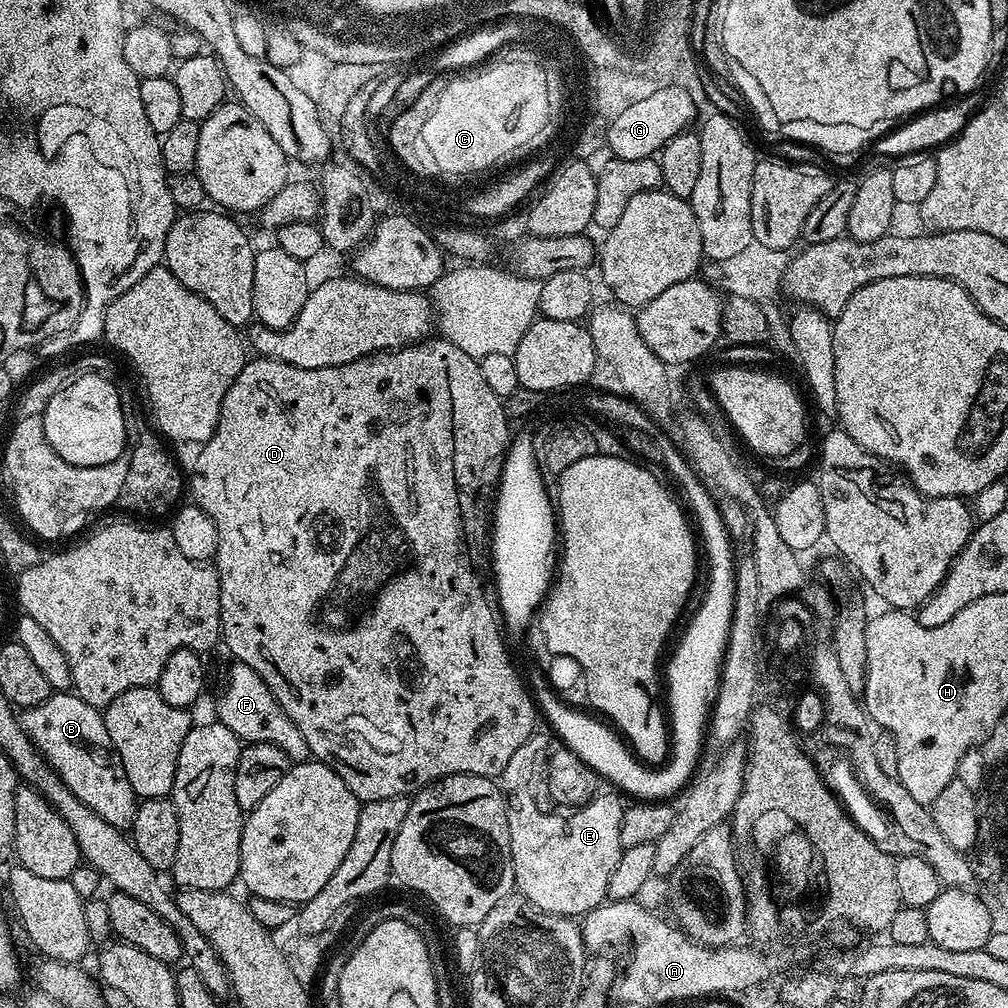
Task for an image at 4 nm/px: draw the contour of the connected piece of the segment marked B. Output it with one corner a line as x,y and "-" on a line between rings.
60,690
48,696
46,702
27,709
22,723
45,762
59,774
78,802
84,802
110,826
124,830
131,825
138,797
126,778
126,770
122,770
118,754
112,749
101,709
90,706
71,691

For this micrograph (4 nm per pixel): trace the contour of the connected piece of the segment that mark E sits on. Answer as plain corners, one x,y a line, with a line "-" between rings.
603,794
593,808
568,820
540,815
536,806
508,812
515,891
550,914
573,918
605,903
610,874
614,874
622,851
620,827
626,804
616,796

